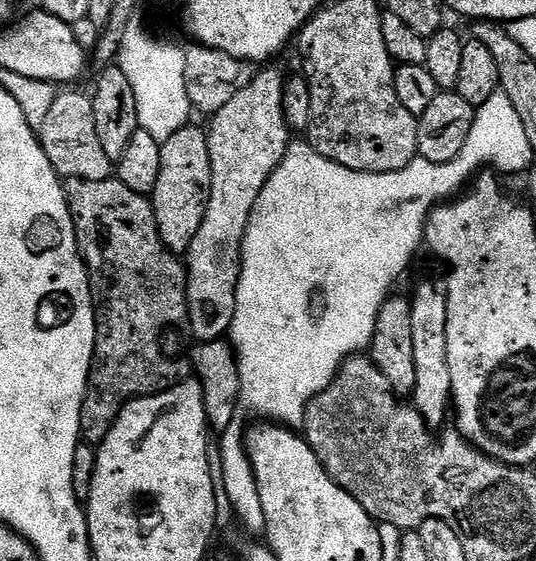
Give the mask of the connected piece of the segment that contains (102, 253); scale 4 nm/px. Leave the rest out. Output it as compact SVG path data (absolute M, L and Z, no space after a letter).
M114 176L104 180L71 178L65 183L65 188L74 225L76 250L82 256L85 273L90 279L92 317L96 320L90 379L80 416L81 441L101 444L126 403L134 398L171 390L191 377L192 335L188 320L186 268L183 259L160 240L154 204L147 195L132 192L132 188Z

